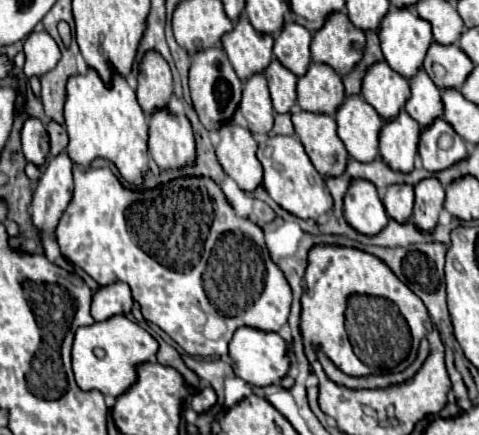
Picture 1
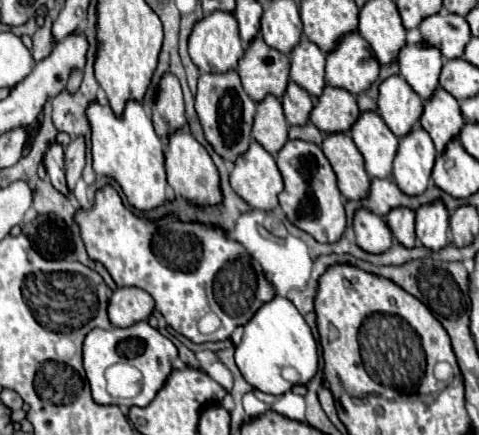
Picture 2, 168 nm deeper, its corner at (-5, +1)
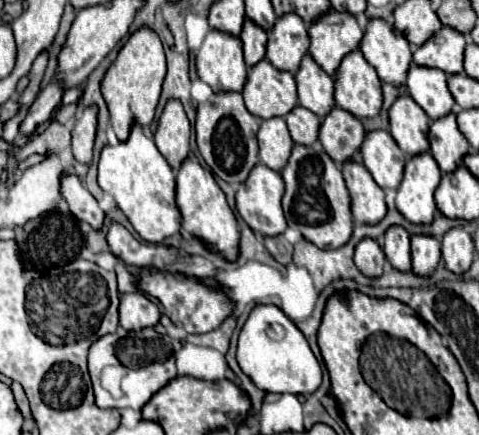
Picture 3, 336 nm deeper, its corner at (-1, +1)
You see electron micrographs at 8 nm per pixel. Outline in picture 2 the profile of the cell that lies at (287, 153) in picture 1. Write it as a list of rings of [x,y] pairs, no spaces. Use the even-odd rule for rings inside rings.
[[[299,139],[287,141],[285,147],[275,155],[275,163],[285,183],[283,191],[279,193],[279,205],[287,219],[321,243],[337,241],[345,231],[343,195],[337,189],[335,173],[321,147]]]

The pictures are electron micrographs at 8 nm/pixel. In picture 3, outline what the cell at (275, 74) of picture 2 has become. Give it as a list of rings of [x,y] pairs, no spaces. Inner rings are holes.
[[[263,59],[249,69],[243,99],[249,113],[259,119],[285,117],[299,105],[295,77],[277,71],[267,59]]]

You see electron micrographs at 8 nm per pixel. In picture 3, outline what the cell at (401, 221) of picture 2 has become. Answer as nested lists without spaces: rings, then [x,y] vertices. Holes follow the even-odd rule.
[[[389,227],[385,233],[385,247],[383,253],[393,269],[409,271],[411,269],[411,245],[409,233],[403,227]]]

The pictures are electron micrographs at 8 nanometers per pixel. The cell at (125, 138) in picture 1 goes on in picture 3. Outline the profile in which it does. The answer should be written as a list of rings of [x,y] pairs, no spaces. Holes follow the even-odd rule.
[[[139,125],[133,127],[127,143],[103,147],[99,159],[99,187],[117,201],[119,209],[143,241],[161,243],[179,233],[181,213],[175,203],[175,173],[159,153],[155,141],[149,139]]]

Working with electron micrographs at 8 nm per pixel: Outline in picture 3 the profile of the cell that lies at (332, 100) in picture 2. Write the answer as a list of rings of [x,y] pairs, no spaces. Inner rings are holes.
[[[335,107],[321,121],[319,141],[325,153],[339,165],[345,161],[355,161],[365,139],[365,129],[357,117]]]

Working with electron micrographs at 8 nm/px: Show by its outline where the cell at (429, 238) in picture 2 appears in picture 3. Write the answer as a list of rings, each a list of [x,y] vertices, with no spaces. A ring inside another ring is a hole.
[[[413,235],[411,237],[411,257],[413,273],[419,277],[429,277],[441,261],[441,243],[435,237]]]

